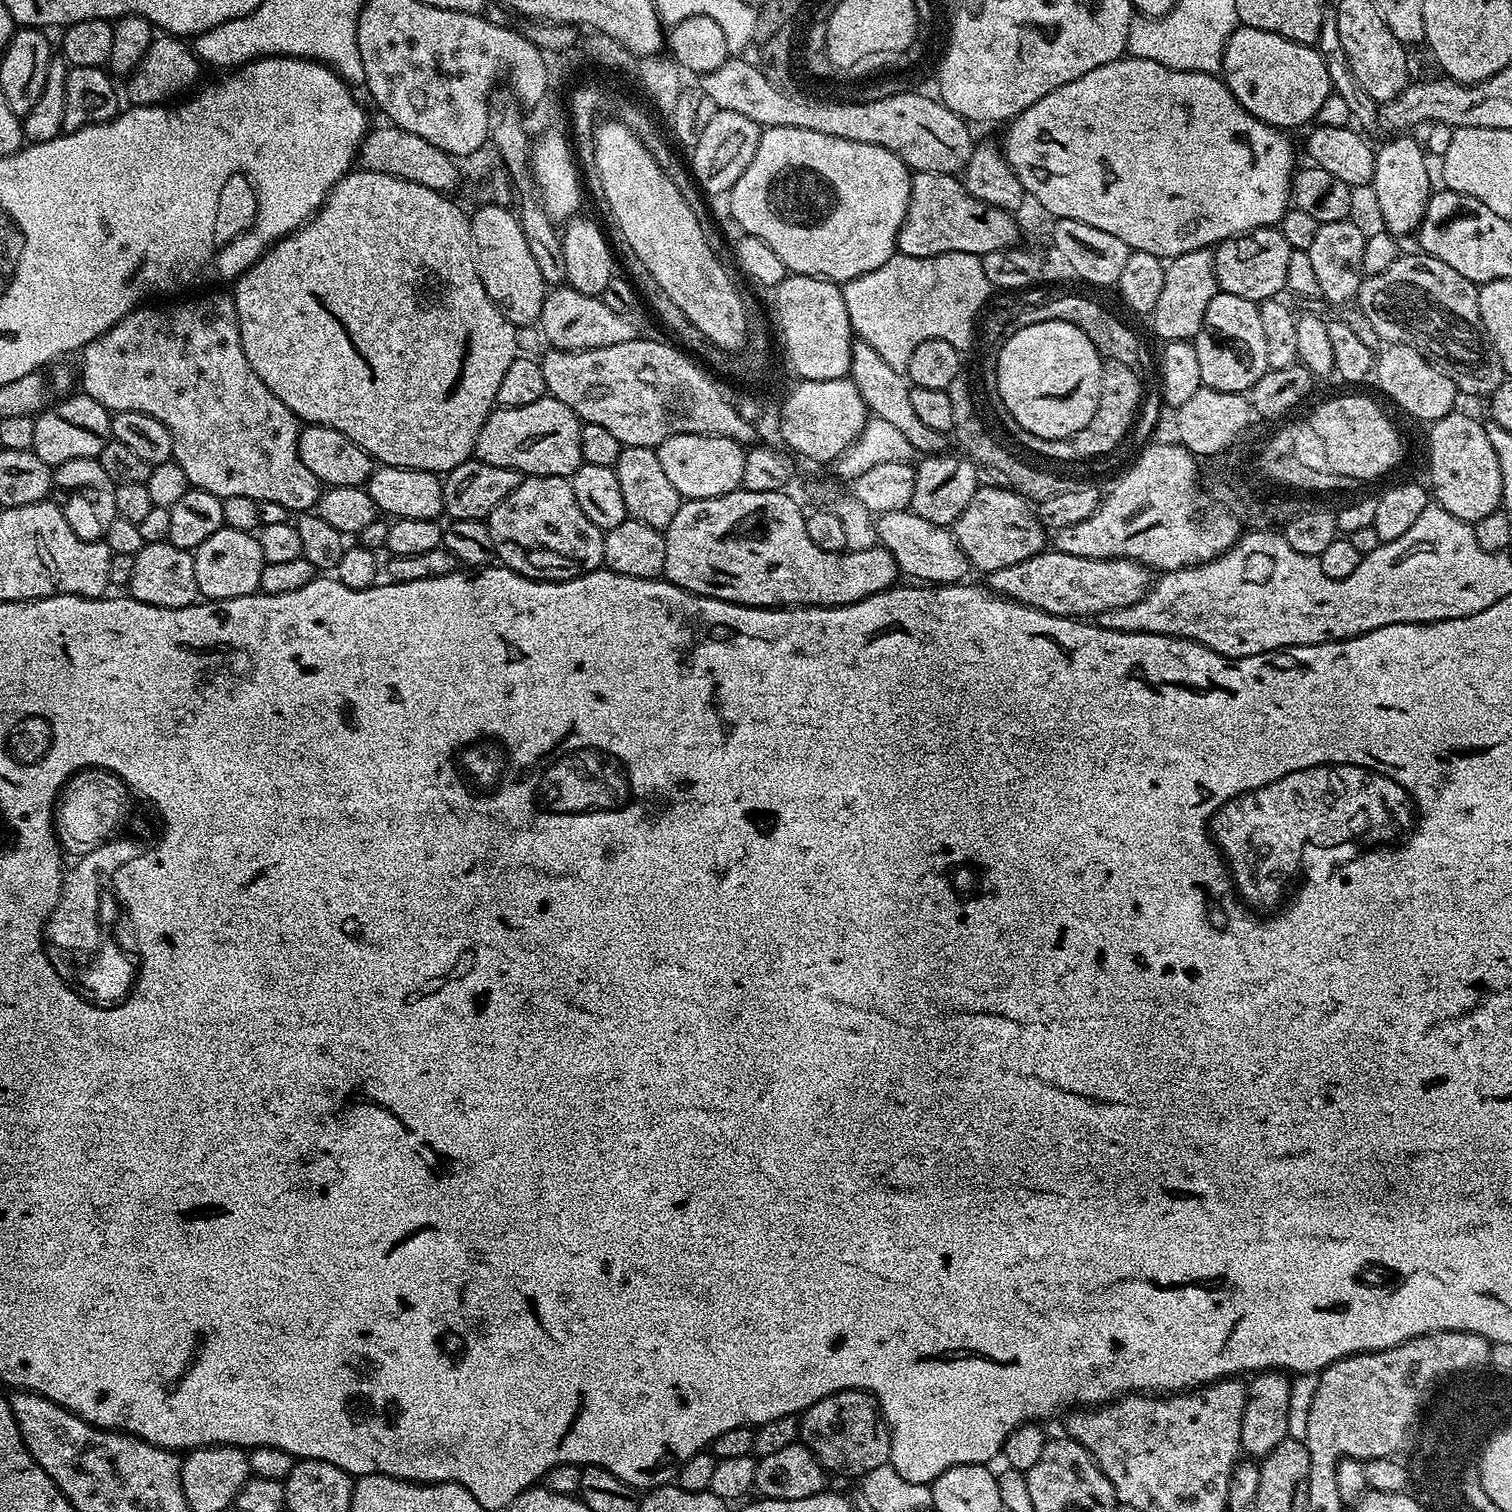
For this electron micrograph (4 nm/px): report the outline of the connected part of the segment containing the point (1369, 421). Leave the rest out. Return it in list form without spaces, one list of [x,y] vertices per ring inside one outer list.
[[[1336,396],[1319,403],[1321,411],[1316,427],[1328,444],[1329,456],[1336,468],[1352,473],[1362,482],[1384,476],[1400,460],[1400,436],[1388,416],[1368,396]]]

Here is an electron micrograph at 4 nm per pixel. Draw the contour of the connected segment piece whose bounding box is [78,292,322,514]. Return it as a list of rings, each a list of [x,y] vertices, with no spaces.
[[[212,292],[209,296],[200,295],[204,294],[193,295],[196,296],[193,300],[177,299],[180,300],[177,304],[164,302],[161,303],[164,304],[161,308],[138,307],[130,314],[126,314],[126,318],[119,320],[110,330],[106,330],[106,334],[90,341],[82,350],[84,365],[81,366],[80,372],[78,368],[78,384],[84,387],[81,388],[83,395],[94,398],[111,413],[138,410],[142,414],[150,414],[154,418],[158,418],[158,422],[162,422],[162,426],[166,426],[170,430],[170,438],[174,438],[172,459],[178,466],[182,466],[182,470],[186,470],[186,478],[193,489],[209,491],[210,494],[221,498],[234,498],[234,494],[242,494],[246,498],[254,498],[258,501],[278,502],[278,506],[286,506],[289,513],[292,514],[315,509],[320,500],[322,485],[318,478],[314,478],[314,474],[310,474],[310,470],[306,470],[306,466],[302,466],[302,458],[298,458],[301,421],[268,389],[266,382],[262,382],[262,378],[258,378],[258,374],[250,366],[250,362],[242,350],[240,323],[236,320],[235,299],[231,295],[223,296],[220,292]]]

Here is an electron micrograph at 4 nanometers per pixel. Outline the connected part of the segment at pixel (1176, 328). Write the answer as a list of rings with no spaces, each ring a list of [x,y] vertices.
[[[1206,248],[1190,250],[1181,256],[1171,257],[1165,263],[1162,278],[1162,294],[1158,294],[1158,306],[1150,313],[1152,328],[1161,336],[1161,341],[1195,341],[1198,330],[1206,318],[1206,306],[1216,297],[1216,275],[1212,252]]]

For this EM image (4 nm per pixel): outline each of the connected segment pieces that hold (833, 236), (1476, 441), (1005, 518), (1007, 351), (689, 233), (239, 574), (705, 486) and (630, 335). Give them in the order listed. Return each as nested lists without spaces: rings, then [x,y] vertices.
[[[765,128],[760,133],[758,150],[754,150],[754,158],[750,162],[750,166],[746,166],[742,178],[738,178],[738,182],[734,182],[732,191],[727,193],[726,200],[728,200],[729,210],[732,211],[729,212],[731,219],[737,220],[747,235],[762,238],[762,242],[766,242],[766,246],[770,246],[770,250],[774,250],[774,254],[778,254],[778,258],[782,258],[784,267],[789,273],[798,276],[822,276],[825,280],[843,282],[858,278],[870,270],[878,270],[878,266],[886,263],[897,251],[896,239],[898,230],[906,218],[912,178],[913,173],[904,165],[902,158],[898,158],[898,154],[894,154],[882,146],[874,146],[870,142],[850,142],[846,138],[818,134],[814,130]]]
[[[1453,410],[1435,421],[1428,432],[1428,472],[1432,475],[1430,492],[1435,503],[1454,518],[1475,522],[1500,508],[1502,470],[1498,470],[1498,454],[1486,438],[1481,421]]]
[[[977,487],[970,506],[962,510],[954,525],[958,546],[975,571],[977,568],[981,574],[987,574],[1002,566],[1014,566],[1014,562],[1026,562],[1026,558],[1045,551],[1046,529],[1039,515],[1028,507],[1029,501],[1010,489]]]
[[[1047,320],[1014,332],[997,356],[1001,402],[1019,426],[1038,438],[1066,440],[1098,410],[1102,357],[1090,338],[1070,322]]]
[[[609,119],[609,124],[601,123],[596,129],[596,158],[594,170],[600,175],[600,188],[608,199],[608,208],[620,227],[626,243],[632,247],[631,255],[654,274],[654,282],[670,294],[670,298],[702,330],[702,334],[714,346],[723,351],[735,352],[748,343],[747,312],[743,310],[741,289],[728,277],[726,269],[720,265],[714,249],[704,237],[705,225],[694,216],[686,201],[678,192],[670,178],[659,168],[646,146],[631,130],[619,120]]]
[[[222,527],[194,549],[194,578],[198,582],[200,596],[210,600],[229,600],[253,595],[259,589],[264,566],[262,546],[253,533],[242,530]]]
[[[674,434],[666,442],[656,445],[658,462],[670,478],[670,486],[678,490],[684,500],[705,500],[737,491],[742,485],[745,445],[725,436]]]
[[[556,286],[544,297],[538,328],[544,331],[551,347],[556,350],[583,350],[605,348],[618,342],[637,339],[636,324],[631,315],[614,314],[603,298],[578,294],[578,290],[567,286]]]

